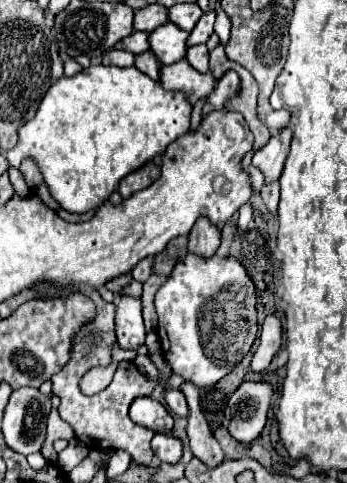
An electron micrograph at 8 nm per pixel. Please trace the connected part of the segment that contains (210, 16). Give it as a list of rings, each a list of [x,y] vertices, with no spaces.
[[[207,12],[201,16],[201,20],[197,22],[197,26],[191,30],[191,36],[187,40],[189,46],[195,46],[195,44],[205,44],[207,38],[213,34],[213,24],[215,24],[215,12]]]

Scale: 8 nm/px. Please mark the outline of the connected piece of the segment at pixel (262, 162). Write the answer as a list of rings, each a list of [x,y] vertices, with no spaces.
[[[285,128],[285,130],[279,130],[267,142],[267,146],[263,146],[261,150],[257,150],[253,154],[253,166],[263,172],[265,182],[279,180],[285,160],[287,160],[287,154],[289,154],[289,144],[291,144],[291,130]]]

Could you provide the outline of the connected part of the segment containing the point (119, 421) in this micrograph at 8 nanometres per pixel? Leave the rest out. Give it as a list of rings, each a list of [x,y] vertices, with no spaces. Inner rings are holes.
[[[81,286],[81,292],[91,298],[97,306],[97,320],[91,324],[81,326],[81,330],[75,334],[73,340],[73,348],[71,348],[71,358],[69,362],[61,368],[61,372],[57,372],[51,382],[53,382],[53,396],[57,396],[61,400],[59,406],[59,416],[71,424],[71,428],[75,430],[75,436],[87,444],[87,448],[91,450],[127,450],[131,454],[131,458],[141,464],[141,466],[149,466],[153,452],[151,452],[151,438],[153,438],[153,430],[145,428],[145,426],[137,426],[131,418],[129,418],[129,406],[135,398],[139,396],[149,396],[155,382],[147,380],[133,362],[119,362],[113,382],[103,390],[103,394],[93,394],[93,396],[85,396],[79,388],[81,378],[95,366],[109,366],[113,362],[113,346],[117,344],[115,338],[115,306],[105,302],[97,290],[93,290],[91,286]]]

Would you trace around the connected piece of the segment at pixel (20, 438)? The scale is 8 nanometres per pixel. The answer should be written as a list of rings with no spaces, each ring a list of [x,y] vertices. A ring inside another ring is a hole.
[[[19,388],[13,390],[9,404],[5,408],[5,418],[3,418],[3,436],[9,448],[13,448],[19,454],[31,454],[39,452],[45,440],[45,428],[47,428],[47,418],[51,412],[51,396],[41,394],[39,388]]]

